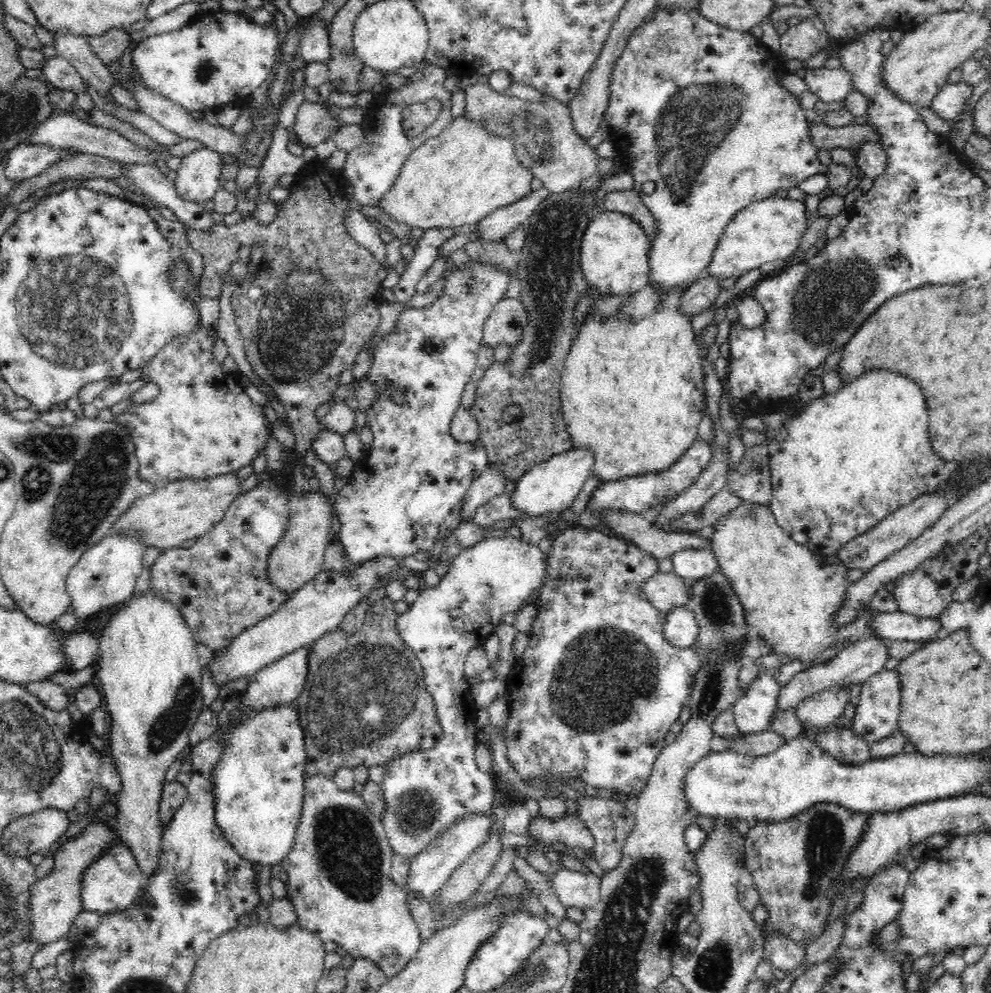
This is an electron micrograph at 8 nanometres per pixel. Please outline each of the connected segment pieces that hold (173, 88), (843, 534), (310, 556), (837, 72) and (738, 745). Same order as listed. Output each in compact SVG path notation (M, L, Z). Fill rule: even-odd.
M222 10L202 13L188 25L153 35L136 44L133 50L133 64L136 65L142 83L154 93L180 105L186 112L203 112L206 108L219 111L226 104L242 109L248 104L248 96L269 81L270 71L276 64L278 31L276 23L262 26L240 14Z
M873 370L868 371L868 374L864 372L860 375L860 378L855 378L851 383L841 383L837 391L829 394L824 393L822 396L807 402L794 418L784 423L778 436L769 443L769 450L771 453L770 476L773 485L773 496L769 507L776 517L776 522L796 543L808 547L811 552L819 556L837 555L847 542L867 533L883 518L898 510L901 506L908 505L921 495L936 491L939 486L942 486L948 480L951 469L950 465L936 455L936 451L932 449L932 444L930 444L928 410L926 410L926 398L924 398L922 390L916 386L914 380L904 378L902 374L896 374L896 372L888 372L888 370Z
M320 490L296 493L289 498L288 526L269 557L268 578L278 590L294 594L323 570L326 549L332 543L331 534L333 507L328 497Z
M825 66L815 69L805 69L806 77L804 80L806 81L806 85L808 85L808 90L810 90L812 94L816 94L822 102L844 101L845 96L856 89L852 81L852 76L842 66L835 69L829 69Z
M771 729L764 732L754 732L754 734L744 734L738 732L738 736L729 738L730 751L738 754L748 755L748 757L759 757L774 752L780 746L784 746L784 738Z

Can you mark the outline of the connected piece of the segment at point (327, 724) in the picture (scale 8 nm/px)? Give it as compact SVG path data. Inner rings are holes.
M386 596L370 605L362 628L357 633L346 633L344 629L338 628L332 633L324 634L322 638L319 638L311 645L311 651L308 653L307 681L302 694L294 702L305 734L305 749L308 758L306 766L304 766L305 776L311 777L318 773L324 773L328 777L332 777L339 768L353 769L356 766L360 766L360 764L363 764L366 768L370 768L370 766L384 767L386 762L390 762L392 758L400 756L401 753L412 752L412 750L430 750L441 739L443 730L436 714L436 704L432 699L432 695L428 692L428 687L424 680L424 667L418 661L414 649L404 644L404 639L398 635L396 618L399 615L394 609L394 603Z

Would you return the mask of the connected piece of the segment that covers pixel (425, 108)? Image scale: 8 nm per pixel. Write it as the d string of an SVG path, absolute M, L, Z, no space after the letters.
M432 98L422 103L408 104L402 110L402 128L410 138L424 132L438 118L442 110L440 99Z

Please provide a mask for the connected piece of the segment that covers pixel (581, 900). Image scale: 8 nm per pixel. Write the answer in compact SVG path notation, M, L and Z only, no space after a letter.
M560 866L554 869L550 881L560 903L566 908L586 911L600 903L601 878L592 872L583 874Z

